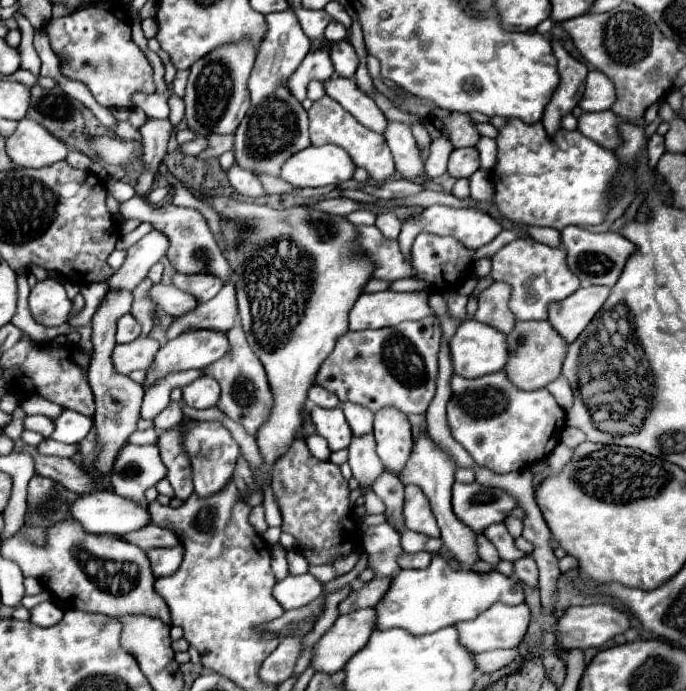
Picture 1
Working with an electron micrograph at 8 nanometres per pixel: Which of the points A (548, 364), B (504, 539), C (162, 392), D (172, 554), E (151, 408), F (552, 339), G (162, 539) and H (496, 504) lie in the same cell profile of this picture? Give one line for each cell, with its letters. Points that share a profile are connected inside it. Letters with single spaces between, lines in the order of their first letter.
A F
B
C E
D
G
H

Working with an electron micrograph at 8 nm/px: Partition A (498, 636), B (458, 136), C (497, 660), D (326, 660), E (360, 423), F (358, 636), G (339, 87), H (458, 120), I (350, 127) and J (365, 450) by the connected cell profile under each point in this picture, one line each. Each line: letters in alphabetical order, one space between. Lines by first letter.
A
B H
C
D F
E
G
I
J

